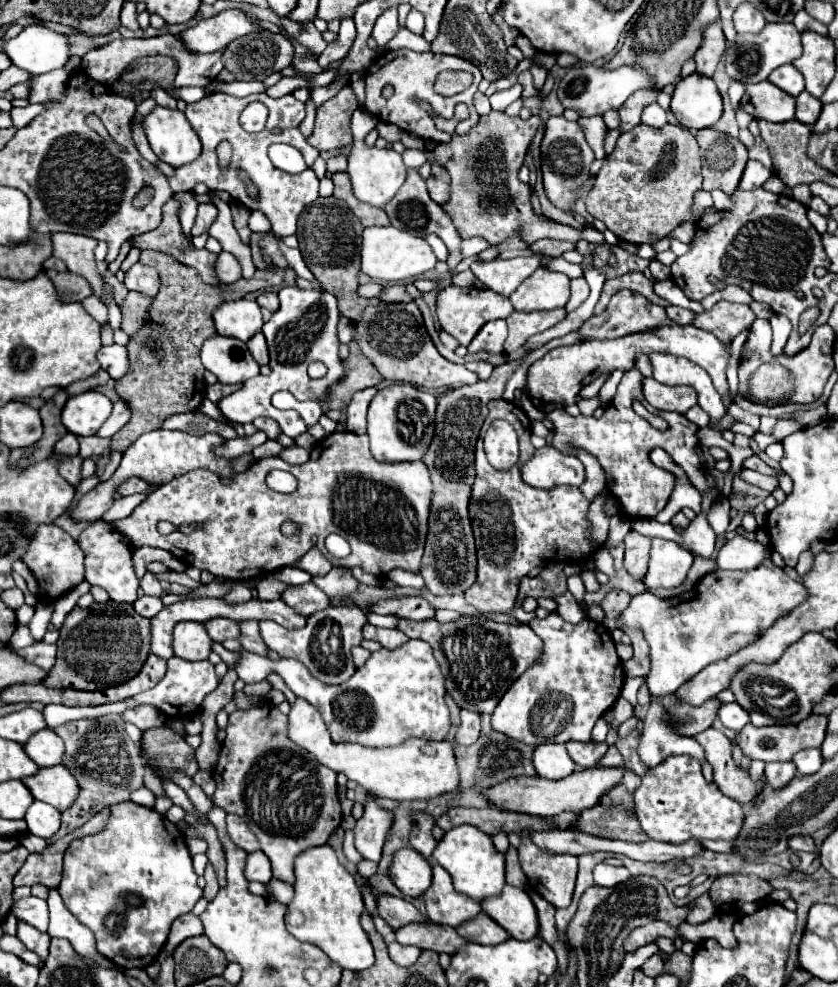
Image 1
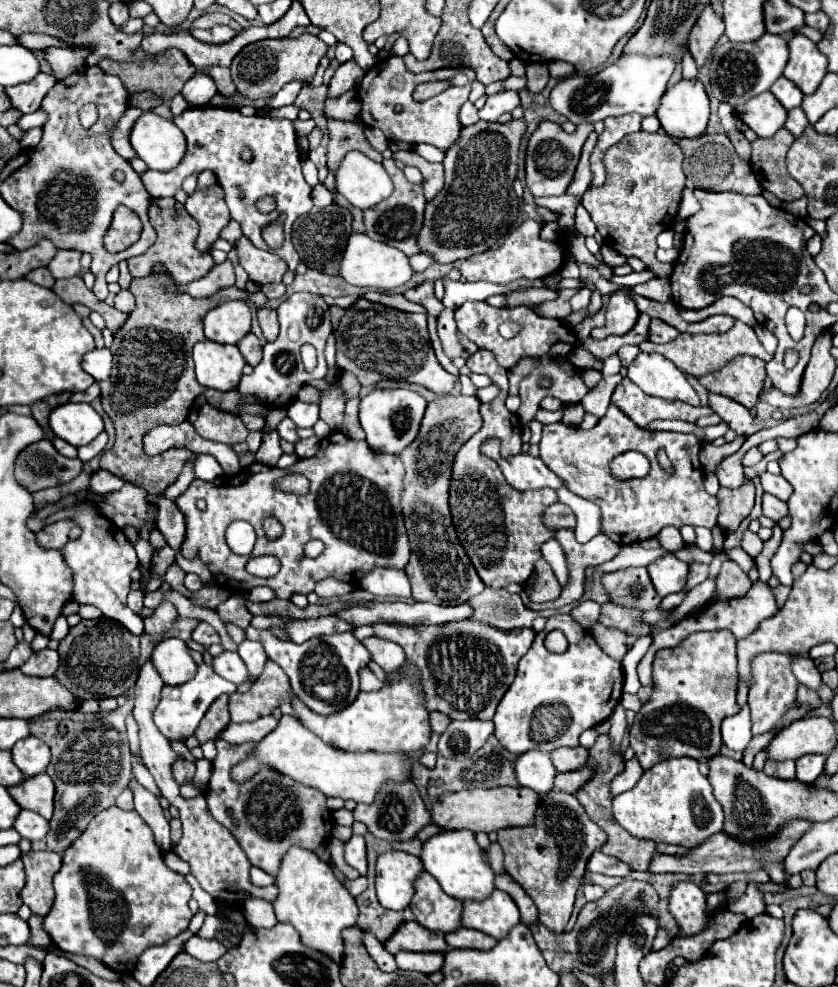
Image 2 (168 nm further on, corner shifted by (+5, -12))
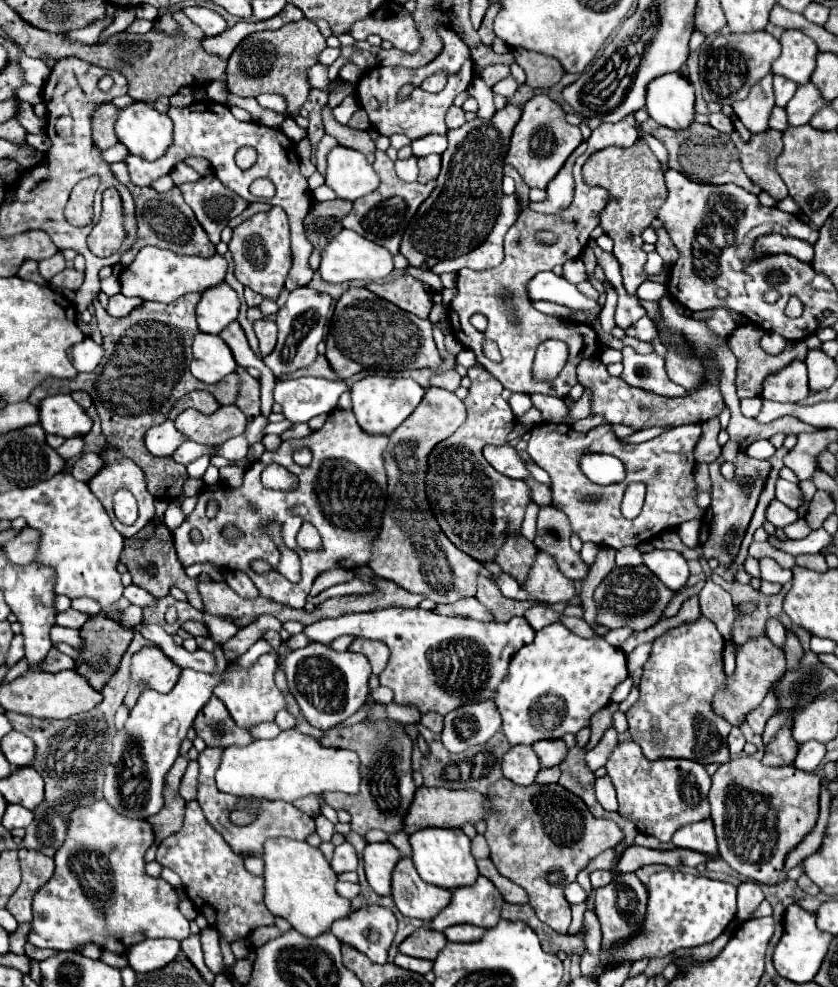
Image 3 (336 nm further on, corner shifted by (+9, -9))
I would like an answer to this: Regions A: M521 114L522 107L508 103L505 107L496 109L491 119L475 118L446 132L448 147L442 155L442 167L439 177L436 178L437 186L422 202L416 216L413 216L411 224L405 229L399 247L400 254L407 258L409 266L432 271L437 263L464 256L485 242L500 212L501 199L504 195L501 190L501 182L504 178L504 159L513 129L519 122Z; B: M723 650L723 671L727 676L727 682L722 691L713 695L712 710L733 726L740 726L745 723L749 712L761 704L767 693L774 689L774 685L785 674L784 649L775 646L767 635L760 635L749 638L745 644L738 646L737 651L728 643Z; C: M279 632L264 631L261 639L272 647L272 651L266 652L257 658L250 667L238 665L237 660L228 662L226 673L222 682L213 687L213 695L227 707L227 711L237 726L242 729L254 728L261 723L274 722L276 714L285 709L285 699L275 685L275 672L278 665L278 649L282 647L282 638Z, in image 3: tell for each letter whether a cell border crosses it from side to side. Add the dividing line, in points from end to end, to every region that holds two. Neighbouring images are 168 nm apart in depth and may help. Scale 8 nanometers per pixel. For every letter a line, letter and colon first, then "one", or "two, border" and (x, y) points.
A: one
B: two, border (736, 651), (736, 665), (732, 674), (727, 677)
C: one

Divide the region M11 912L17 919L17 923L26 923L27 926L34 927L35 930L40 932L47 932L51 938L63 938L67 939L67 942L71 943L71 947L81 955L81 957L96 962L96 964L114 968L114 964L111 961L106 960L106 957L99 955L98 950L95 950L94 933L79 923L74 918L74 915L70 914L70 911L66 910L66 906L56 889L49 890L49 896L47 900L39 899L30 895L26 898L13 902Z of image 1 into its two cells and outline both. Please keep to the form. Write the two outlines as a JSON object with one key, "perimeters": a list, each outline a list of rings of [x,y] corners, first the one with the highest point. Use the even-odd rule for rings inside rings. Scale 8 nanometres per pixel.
{"perimeters":[[[[56,889],[49,890],[47,902],[49,910],[47,934],[51,938],[67,939],[67,942],[71,943],[71,947],[74,947],[81,957],[96,962],[98,965],[114,968],[111,961],[106,960],[106,957],[99,955],[98,950],[95,950],[94,933],[66,910]]],[[[30,895],[13,902],[11,912],[17,919],[17,923],[26,923],[40,932],[47,932],[49,927],[48,902]]]]}

